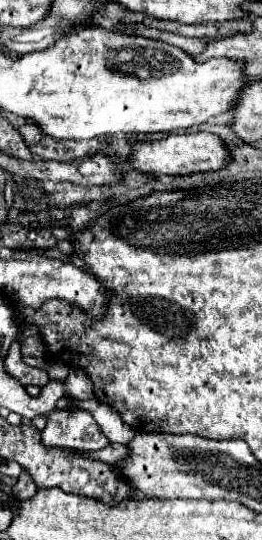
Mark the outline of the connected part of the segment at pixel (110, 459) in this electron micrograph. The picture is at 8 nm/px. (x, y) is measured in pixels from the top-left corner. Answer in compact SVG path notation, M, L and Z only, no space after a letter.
M114 443L109 444L104 449L100 451L80 451L82 454L86 454L92 459L101 460L110 464L115 464L118 461L124 459L128 454L128 449L126 445Z

